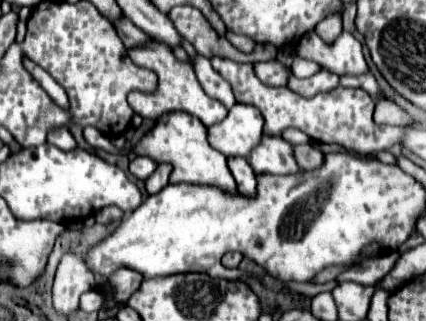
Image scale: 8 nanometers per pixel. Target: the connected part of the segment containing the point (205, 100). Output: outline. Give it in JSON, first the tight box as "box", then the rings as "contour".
{"box":[128,39,228,125],"contour":[[[152,39],[152,47],[136,47],[136,51],[128,49],[128,57],[140,65],[146,67],[150,71],[154,71],[158,75],[158,87],[152,93],[142,93],[142,91],[132,91],[128,95],[128,103],[130,107],[140,115],[140,117],[148,117],[148,119],[158,119],[162,113],[166,111],[186,111],[194,117],[198,117],[204,125],[214,125],[218,121],[222,121],[228,113],[228,109],[218,101],[212,99],[204,93],[202,85],[198,83],[194,69],[190,63],[178,61],[172,53],[172,49],[166,47],[166,43],[156,43]]]}

